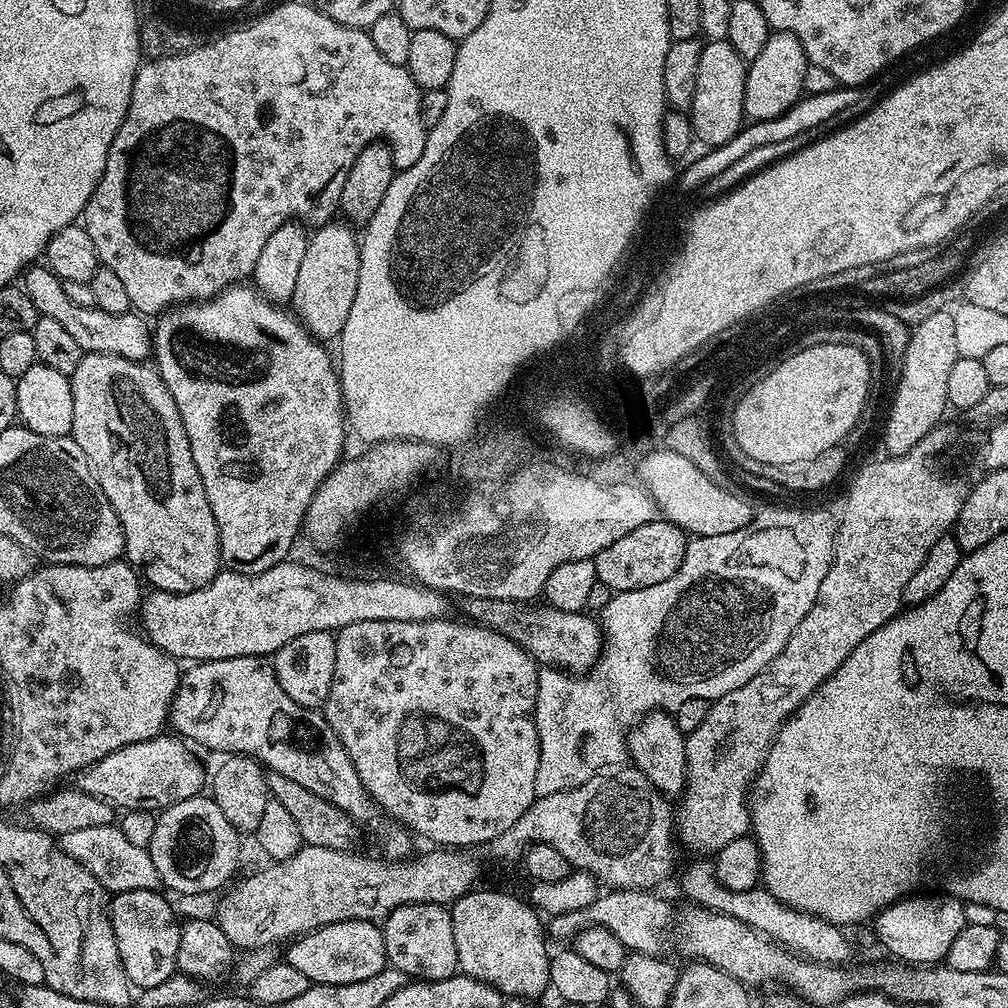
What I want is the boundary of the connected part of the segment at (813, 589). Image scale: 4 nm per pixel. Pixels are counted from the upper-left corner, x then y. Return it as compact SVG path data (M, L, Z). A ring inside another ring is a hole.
M776 508L771 510L764 510L764 512L755 517L753 523L749 524L747 528L739 528L730 534L714 534L713 536L697 536L689 539L688 549L682 558L682 564L678 566L678 570L674 574L674 578L666 578L666 582L658 582L658 586L646 586L642 590L630 590L629 592L618 592L613 595L612 600L602 609L598 614L599 623L602 625L602 631L606 641L606 660L608 656L608 676L603 676L600 670L592 670L587 674L565 674L563 671L547 666L539 669L540 677L538 678L538 694L536 695L536 725L538 726L538 738L540 739L540 761L538 762L538 778L536 779L536 790L540 796L549 796L555 792L565 792L568 788L577 788L579 784L585 782L591 777L595 776L597 772L603 772L613 766L620 766L625 763L628 755L628 741L626 733L632 727L635 727L645 716L650 712L657 710L669 714L675 713L678 706L682 706L682 702L686 702L689 698L702 698L706 701L716 700L719 696L730 694L730 690L738 690L738 686L742 686L746 682L750 682L750 678L754 678L754 674L758 674L766 665L772 661L777 654L786 646L786 642L790 638L790 634L794 634L794 626L798 626L798 622L802 622L802 618L806 618L806 614L810 610L810 606L814 606L814 598L818 598L818 586L822 582L822 578L826 578L826 570L832 565L832 549L836 546L836 529L838 527L838 520L835 515L831 516L824 508L812 508L809 512L803 512L800 508Z

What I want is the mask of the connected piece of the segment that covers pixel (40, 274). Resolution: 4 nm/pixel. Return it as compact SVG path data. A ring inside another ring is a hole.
M32 266L23 273L22 287L24 292L34 302L41 316L55 318L57 322L78 341L84 352L97 352L98 354L114 354L131 360L147 361L154 352L154 336L150 331L143 315L135 311L122 314L106 314L106 310L90 306L72 304L66 295L64 281L47 266Z

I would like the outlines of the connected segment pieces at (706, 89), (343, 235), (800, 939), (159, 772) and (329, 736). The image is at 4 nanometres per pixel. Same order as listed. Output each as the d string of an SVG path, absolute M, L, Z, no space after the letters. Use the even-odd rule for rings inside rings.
M708 40L702 50L702 58L698 60L698 86L694 89L694 102L690 109L693 134L708 148L717 148L734 134L745 123L744 95L746 94L746 78L748 77L748 64L730 46L726 40Z
M336 223L321 224L309 235L302 267L298 269L298 282L290 301L305 330L321 342L335 341L339 337L346 326L346 318L350 318L354 294L358 294L360 240L347 223Z
M696 858L693 864L685 866L684 873L680 876L680 888L684 891L688 902L708 908L711 912L721 912L730 918L738 918L738 922L746 922L746 926L758 930L775 944L781 944L782 947L805 960L817 960L820 964L840 966L848 962L844 960L851 958L852 944L844 937L843 927L831 924L828 920L817 916L811 916L809 912L799 912L786 906L763 886L757 886L745 892L726 890L726 886L718 882L715 867L704 860L707 859Z
M161 734L146 742L122 746L122 750L114 750L114 754L106 754L106 758L94 762L79 773L74 784L86 794L94 794L108 801L116 810L163 810L179 800L194 798L205 791L206 772L204 776L204 768L196 761L191 750L183 739L172 734Z
M243 656L225 660L205 660L185 667L178 690L172 699L170 728L173 733L179 734L193 745L201 744L204 748L213 748L214 751L220 752L219 754L252 756L260 761L265 769L290 778L290 782L298 782L298 786L306 786L310 794L318 794L318 798L324 798L326 802L340 808L367 831L369 828L380 839L380 848L384 851L381 852L383 859L403 860L413 855L413 833L400 821L392 819L387 812L382 811L374 797L365 792L358 772L354 770L354 762L350 762L346 748L342 746L338 734L334 734L334 730L328 725L323 711L303 708L298 702L294 702L290 694L282 690L276 671L265 657Z

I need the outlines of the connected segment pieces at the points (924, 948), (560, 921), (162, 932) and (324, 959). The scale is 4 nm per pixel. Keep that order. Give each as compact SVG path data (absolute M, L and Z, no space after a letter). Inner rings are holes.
M913 894L904 897L903 900L896 901L895 904L887 904L876 917L876 940L889 952L896 956L897 961L908 966L936 966L947 957L950 945L954 943L954 938L962 934L964 925L969 923L970 916L964 913L965 905L954 896L947 894Z
M638 888L605 891L597 895L595 902L589 908L583 908L574 914L558 914L551 917L546 924L547 935L551 939L553 936L556 940L571 941L578 930L587 929L592 925L610 930L610 934L614 934L614 938L618 938L618 942L622 942L629 953L660 956L663 953L664 939L670 936L670 929L674 924L674 912L672 916L671 906L662 897L655 896L656 894L655 891Z
M126 890L117 892L110 900L110 915L118 954L133 989L147 990L162 986L166 978L177 975L176 959L182 925L172 904L160 890Z
M347 920L315 928L293 939L287 948L286 963L306 974L308 981L314 984L362 982L365 978L374 978L374 974L388 964L381 925L370 920Z

